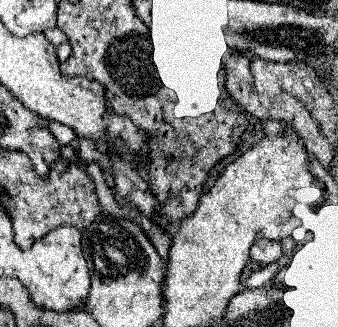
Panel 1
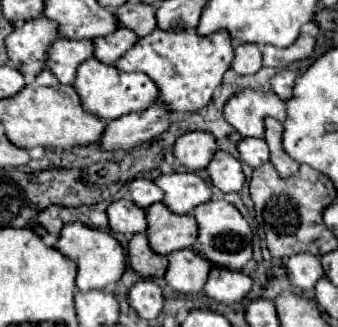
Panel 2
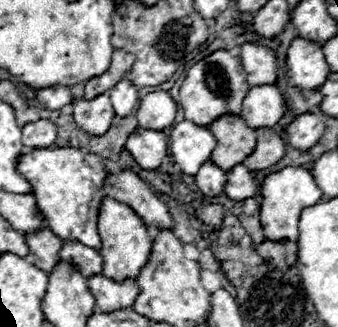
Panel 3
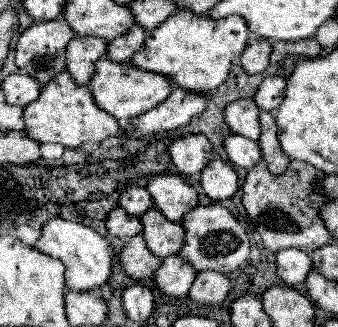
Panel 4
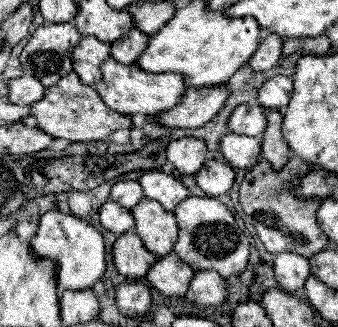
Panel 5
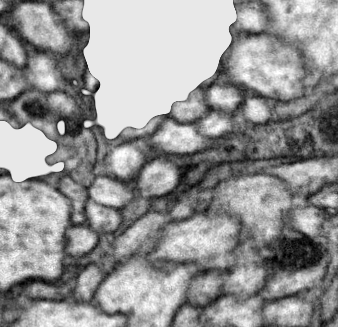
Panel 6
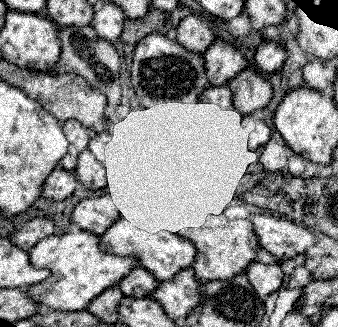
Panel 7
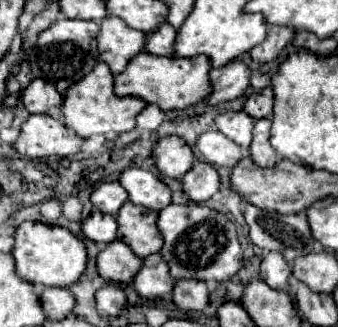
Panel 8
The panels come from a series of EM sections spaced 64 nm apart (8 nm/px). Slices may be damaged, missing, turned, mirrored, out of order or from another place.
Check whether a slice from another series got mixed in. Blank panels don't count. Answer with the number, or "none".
1

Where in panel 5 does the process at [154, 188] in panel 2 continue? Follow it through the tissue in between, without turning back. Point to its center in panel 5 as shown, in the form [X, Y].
[131, 192]

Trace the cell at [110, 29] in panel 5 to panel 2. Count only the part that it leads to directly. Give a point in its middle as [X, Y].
[79, 17]

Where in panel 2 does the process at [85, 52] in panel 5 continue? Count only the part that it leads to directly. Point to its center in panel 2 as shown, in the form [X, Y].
[64, 56]

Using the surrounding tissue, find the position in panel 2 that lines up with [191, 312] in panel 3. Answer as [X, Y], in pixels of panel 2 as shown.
[25, 120]

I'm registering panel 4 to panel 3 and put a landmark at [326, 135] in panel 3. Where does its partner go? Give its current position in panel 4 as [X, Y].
[131, 319]

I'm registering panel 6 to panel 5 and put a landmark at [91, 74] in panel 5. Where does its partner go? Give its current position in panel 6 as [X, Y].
[252, 249]

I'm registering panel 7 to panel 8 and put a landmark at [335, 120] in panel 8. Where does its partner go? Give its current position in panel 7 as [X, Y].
[0, 140]

